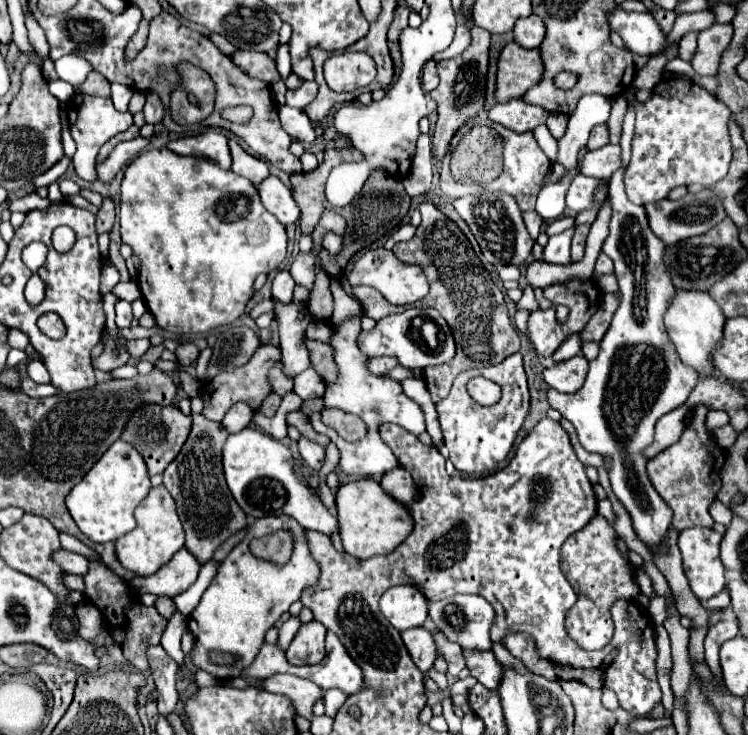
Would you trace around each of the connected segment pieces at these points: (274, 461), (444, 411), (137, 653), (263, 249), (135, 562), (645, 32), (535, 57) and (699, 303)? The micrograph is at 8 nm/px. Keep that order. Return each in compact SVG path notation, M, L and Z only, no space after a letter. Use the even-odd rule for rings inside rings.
M248 426L242 432L228 436L222 450L222 464L230 492L238 502L238 506L248 516L264 518L264 516L288 514L296 518L302 528L308 530L318 530L324 534L332 534L338 530L336 518L330 516L320 498L310 494L310 490L294 478L292 474L294 458L290 448L270 438L256 426Z
M512 354L498 366L490 368L476 368L466 370L456 376L450 393L436 404L438 422L444 434L444 444L450 452L450 462L456 466L456 470L468 474L468 476L484 476L490 472L496 472L500 468L500 462L506 460L528 412L530 412L530 390L524 368L522 368L522 354ZM474 376L488 378L492 382L498 382L502 388L502 396L498 404L494 406L480 406L474 402L474 398L466 390L466 382Z
M134 600L134 604L126 612L128 624L126 624L126 642L122 644L124 658L128 664L132 664L138 672L146 674L150 670L148 666L148 646L160 644L160 636L166 628L166 618L158 614L156 608L144 606L140 600Z
M168 148L142 152L136 160L130 162L130 166L124 172L124 180L122 180L122 186L120 186L119 208L120 236L122 236L122 242L128 244L132 248L132 254L140 260L138 288L142 292L142 298L146 300L146 306L148 306L150 314L156 320L156 326L160 330L164 330L164 332L172 332L172 334L200 334L200 332L208 332L208 330L218 328L218 326L232 324L236 318L240 318L244 314L246 304L250 302L250 298L254 294L254 280L256 280L256 276L260 272L264 272L264 270L276 270L278 264L286 256L286 230L262 206L260 196L258 196L256 188L250 184L250 180L234 174L232 170L222 170L216 164L210 164L206 158L180 156L180 154L170 152Z
M164 486L150 488L148 496L136 508L136 522L138 526L132 532L116 540L116 558L136 576L150 576L184 546L184 528L176 514L176 504Z
M616 8L610 14L610 28L622 36L630 52L640 55L654 56L662 52L668 38L650 12L624 12Z
M516 42L502 48L496 72L496 100L520 98L542 76L540 50L524 50Z
M676 290L664 314L666 332L674 342L680 358L686 364L694 366L700 376L716 374L710 364L710 352L716 348L716 342L722 338L724 322L726 318L722 316L722 310L718 308L716 300L708 292L700 292L700 290Z

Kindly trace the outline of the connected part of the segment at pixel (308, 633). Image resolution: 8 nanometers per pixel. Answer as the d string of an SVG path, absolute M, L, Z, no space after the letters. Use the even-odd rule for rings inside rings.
M312 620L304 624L286 650L290 664L318 664L324 656L324 624Z

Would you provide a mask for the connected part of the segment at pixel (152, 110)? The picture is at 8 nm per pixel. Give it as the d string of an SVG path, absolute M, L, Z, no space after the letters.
M148 94L146 96L146 106L144 106L144 116L146 116L146 122L148 124L158 124L164 116L164 108L162 108L162 102L158 96L154 94Z

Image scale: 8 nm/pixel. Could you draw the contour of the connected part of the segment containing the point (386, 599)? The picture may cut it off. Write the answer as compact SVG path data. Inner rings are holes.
M392 586L380 598L380 612L400 632L424 626L428 618L426 596L416 586Z

